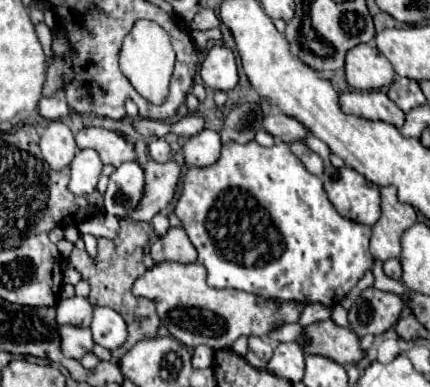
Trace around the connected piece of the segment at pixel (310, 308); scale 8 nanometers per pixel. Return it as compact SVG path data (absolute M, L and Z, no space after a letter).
M308 303L298 319L298 325L306 327L306 325L312 325L316 321L326 321L330 317L330 309L320 305L320 303Z

